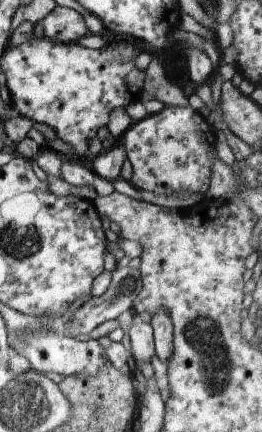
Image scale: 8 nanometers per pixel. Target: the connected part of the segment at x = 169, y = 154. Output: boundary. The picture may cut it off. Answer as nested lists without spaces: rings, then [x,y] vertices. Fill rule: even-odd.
[[[167,106],[163,111],[148,115],[140,122],[133,123],[122,138],[123,147],[129,159],[133,174],[130,183],[139,190],[151,191],[155,195],[175,195],[175,193],[202,193],[209,189],[211,169],[213,169],[213,153],[216,148],[216,131],[208,124],[201,113],[190,107]]]

